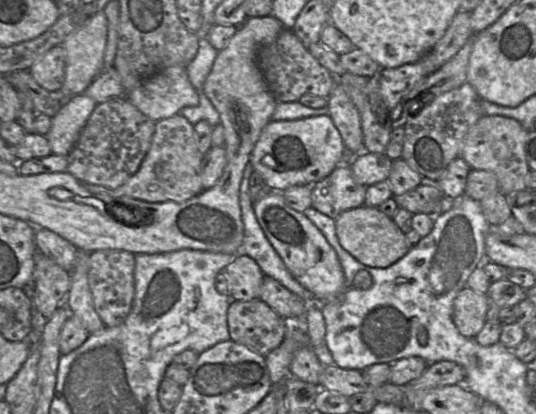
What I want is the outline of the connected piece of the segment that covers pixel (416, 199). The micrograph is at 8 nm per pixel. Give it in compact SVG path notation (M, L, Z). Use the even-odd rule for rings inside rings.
M424 182L417 188L400 196L392 196L400 208L412 214L433 214L436 204L443 198L444 193L436 183Z

